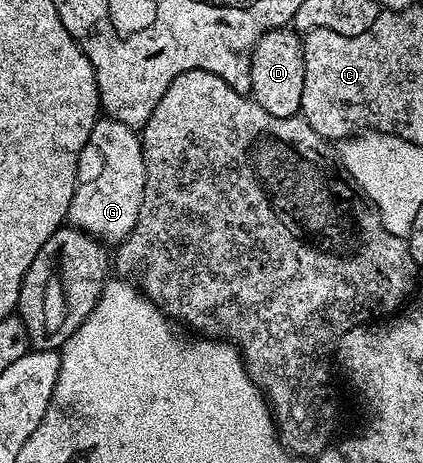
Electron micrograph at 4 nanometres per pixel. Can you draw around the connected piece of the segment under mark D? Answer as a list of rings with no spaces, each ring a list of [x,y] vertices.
[[[292,27],[271,28],[257,39],[249,62],[251,99],[275,118],[291,118],[301,110],[303,98],[302,37]]]

